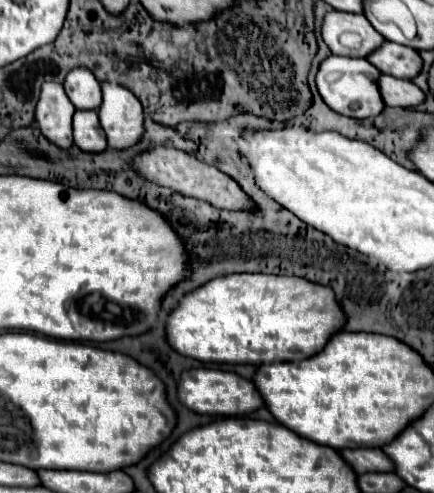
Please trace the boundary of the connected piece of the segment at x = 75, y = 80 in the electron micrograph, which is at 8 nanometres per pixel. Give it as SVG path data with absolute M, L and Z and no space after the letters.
M86 67L72 69L66 75L64 89L76 109L98 111L98 103L102 103L102 89L96 77Z

